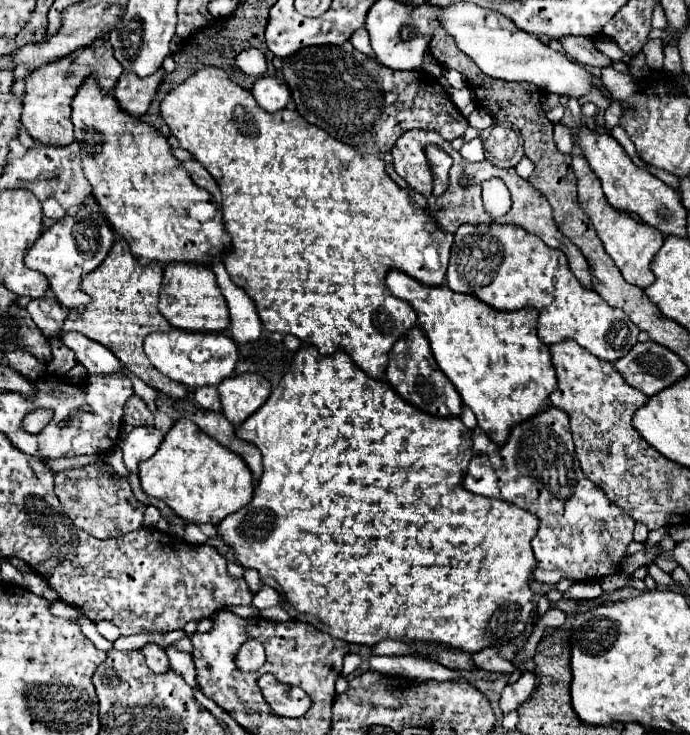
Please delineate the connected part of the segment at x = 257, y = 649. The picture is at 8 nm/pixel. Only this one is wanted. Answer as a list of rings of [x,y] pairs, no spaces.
[[[255,639],[247,640],[235,659],[235,663],[243,672],[255,672],[265,662],[265,648],[262,643]]]

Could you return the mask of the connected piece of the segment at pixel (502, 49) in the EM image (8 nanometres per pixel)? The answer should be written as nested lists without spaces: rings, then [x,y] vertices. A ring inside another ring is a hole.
[[[459,2],[443,8],[439,20],[447,34],[455,38],[459,50],[473,58],[475,64],[491,78],[531,82],[545,92],[555,92],[559,96],[565,96],[567,100],[581,100],[585,94],[589,94],[591,88],[599,86],[599,80],[595,80],[593,74],[589,74],[583,66],[573,62],[563,52],[557,52],[551,46],[543,44],[537,36],[521,32],[521,28],[517,28],[499,12],[489,12],[471,2]]]

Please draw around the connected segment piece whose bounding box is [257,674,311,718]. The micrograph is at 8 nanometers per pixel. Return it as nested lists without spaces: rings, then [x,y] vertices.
[[[263,674],[257,680],[257,684],[259,684],[267,704],[279,716],[297,718],[297,716],[303,716],[307,712],[307,708],[311,706],[311,698],[301,688],[285,686],[285,684],[277,682],[271,674]]]

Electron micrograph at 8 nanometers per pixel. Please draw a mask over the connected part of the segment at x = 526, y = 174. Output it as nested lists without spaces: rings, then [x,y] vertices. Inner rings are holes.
[[[523,156],[523,158],[515,166],[515,170],[521,178],[527,180],[532,175],[534,164],[526,156]]]

